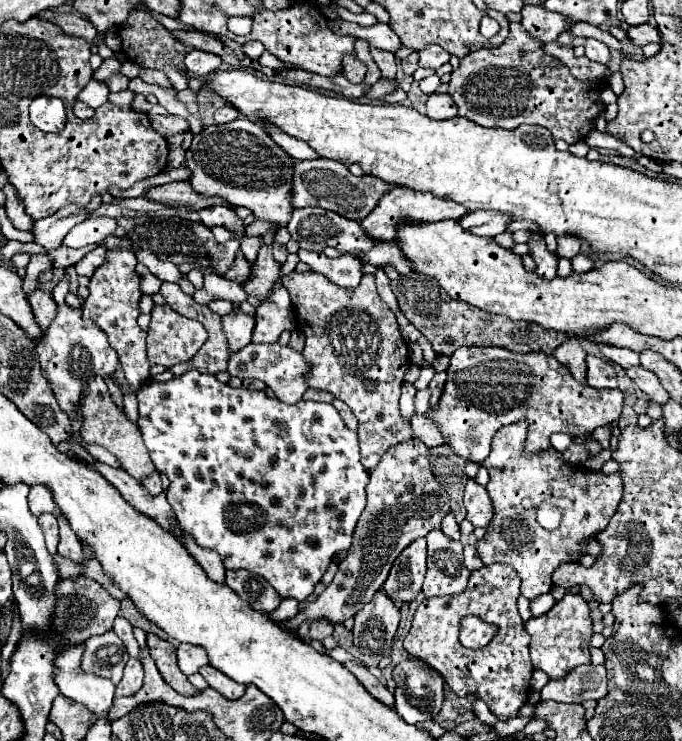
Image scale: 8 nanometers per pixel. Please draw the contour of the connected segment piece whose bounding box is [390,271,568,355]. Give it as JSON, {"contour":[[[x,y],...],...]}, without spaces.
{"contour":[[[410,271],[408,275],[400,275],[398,281],[390,281],[392,293],[398,299],[398,307],[404,313],[404,317],[432,343],[436,355],[452,355],[458,347],[504,347],[514,353],[546,353],[552,355],[566,339],[568,335],[562,331],[546,329],[536,323],[526,321],[512,321],[508,317],[498,317],[486,311],[480,311],[468,303],[454,301],[436,279],[430,279],[428,275],[418,275],[416,271]]]}

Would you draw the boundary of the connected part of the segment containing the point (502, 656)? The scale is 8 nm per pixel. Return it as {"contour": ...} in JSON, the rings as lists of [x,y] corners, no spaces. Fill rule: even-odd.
{"contour":[[[484,565],[482,569],[478,569],[470,575],[470,583],[468,583],[464,593],[424,599],[418,605],[414,621],[412,621],[412,629],[408,631],[408,635],[404,639],[404,649],[406,649],[408,655],[414,655],[414,657],[430,663],[430,667],[436,669],[446,679],[448,687],[456,695],[476,695],[478,699],[486,701],[488,709],[500,721],[518,717],[520,707],[528,699],[530,679],[532,679],[532,671],[534,671],[532,659],[530,659],[530,647],[528,647],[530,645],[530,635],[524,631],[524,623],[522,623],[522,619],[518,615],[518,609],[516,609],[518,597],[520,597],[520,579],[518,579],[518,573],[510,565]],[[466,615],[478,615],[480,619],[498,625],[498,633],[496,633],[494,641],[490,641],[484,649],[472,651],[472,649],[466,649],[458,641],[460,619],[466,617]]]}

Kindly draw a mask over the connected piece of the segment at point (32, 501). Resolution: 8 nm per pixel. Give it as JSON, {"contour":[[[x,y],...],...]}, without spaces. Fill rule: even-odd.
{"contour":[[[34,485],[34,487],[30,487],[28,505],[30,505],[32,515],[36,515],[36,517],[38,517],[40,513],[52,513],[52,511],[56,509],[52,491],[50,491],[46,485]]]}

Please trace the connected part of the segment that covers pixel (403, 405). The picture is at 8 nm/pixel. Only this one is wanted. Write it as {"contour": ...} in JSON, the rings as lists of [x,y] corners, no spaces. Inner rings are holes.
{"contour":[[[404,382],[401,392],[399,400],[400,412],[409,421],[415,413],[414,399],[417,391],[412,383]]]}

